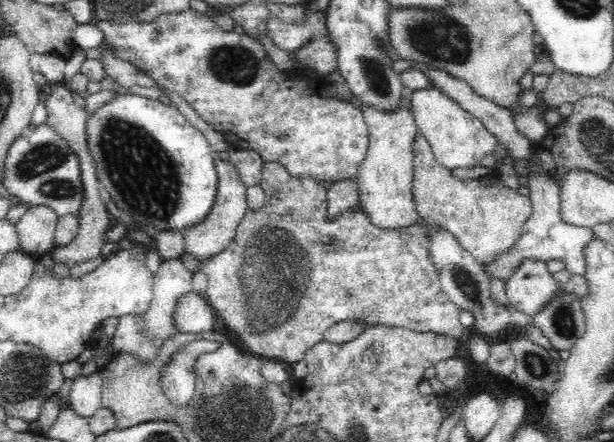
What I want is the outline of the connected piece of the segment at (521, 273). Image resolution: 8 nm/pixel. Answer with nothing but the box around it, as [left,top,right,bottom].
[504,259,562,317]

